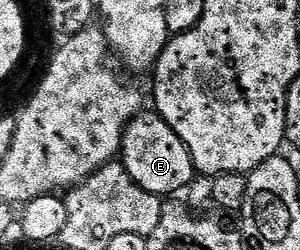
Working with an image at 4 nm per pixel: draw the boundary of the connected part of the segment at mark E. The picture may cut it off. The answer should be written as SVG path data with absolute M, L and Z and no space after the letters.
M153 109L142 110L125 126L119 162L125 166L135 185L147 189L147 193L152 195L176 196L173 195L176 191L184 192L195 178L187 145L183 145L175 129L171 129L171 125L167 125L167 121L163 121Z

